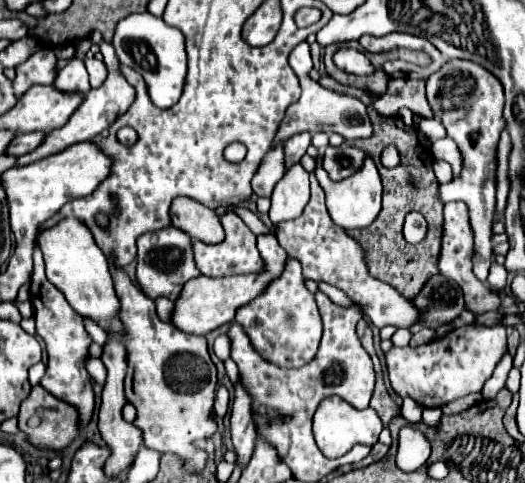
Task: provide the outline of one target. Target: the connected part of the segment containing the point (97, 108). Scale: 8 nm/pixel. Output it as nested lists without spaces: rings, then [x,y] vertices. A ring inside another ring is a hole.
[[[92,33],[90,39],[92,39],[94,43],[100,43],[100,53],[104,55],[104,63],[106,63],[106,67],[108,67],[108,77],[106,77],[106,81],[102,83],[102,87],[88,91],[88,95],[84,97],[82,105],[72,113],[72,117],[68,119],[68,123],[66,123],[62,129],[52,129],[52,131],[48,131],[46,137],[44,137],[44,141],[42,141],[34,151],[30,151],[30,153],[26,153],[26,155],[20,155],[20,157],[18,157],[18,165],[28,165],[28,163],[40,161],[40,159],[44,159],[44,157],[48,157],[48,155],[60,153],[62,149],[66,149],[66,147],[70,147],[70,145],[74,145],[74,143],[90,141],[92,137],[96,137],[96,135],[100,135],[104,129],[108,129],[108,127],[114,123],[114,119],[116,119],[118,115],[122,115],[122,113],[132,105],[132,101],[134,101],[134,87],[120,75],[120,71],[118,71],[118,57],[116,57],[116,53],[114,53],[114,47],[112,47],[110,43],[104,43],[102,37],[100,37],[100,33]]]

